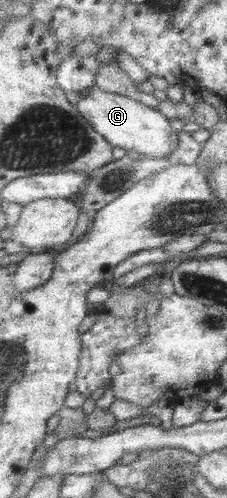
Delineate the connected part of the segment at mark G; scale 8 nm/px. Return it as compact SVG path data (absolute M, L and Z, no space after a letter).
M99 85L90 88L75 100L79 110L91 124L106 136L111 144L124 148L127 151L138 151L142 155L156 157L169 156L180 145L180 132L173 129L172 120L159 109L150 107L133 97L107 92Z

